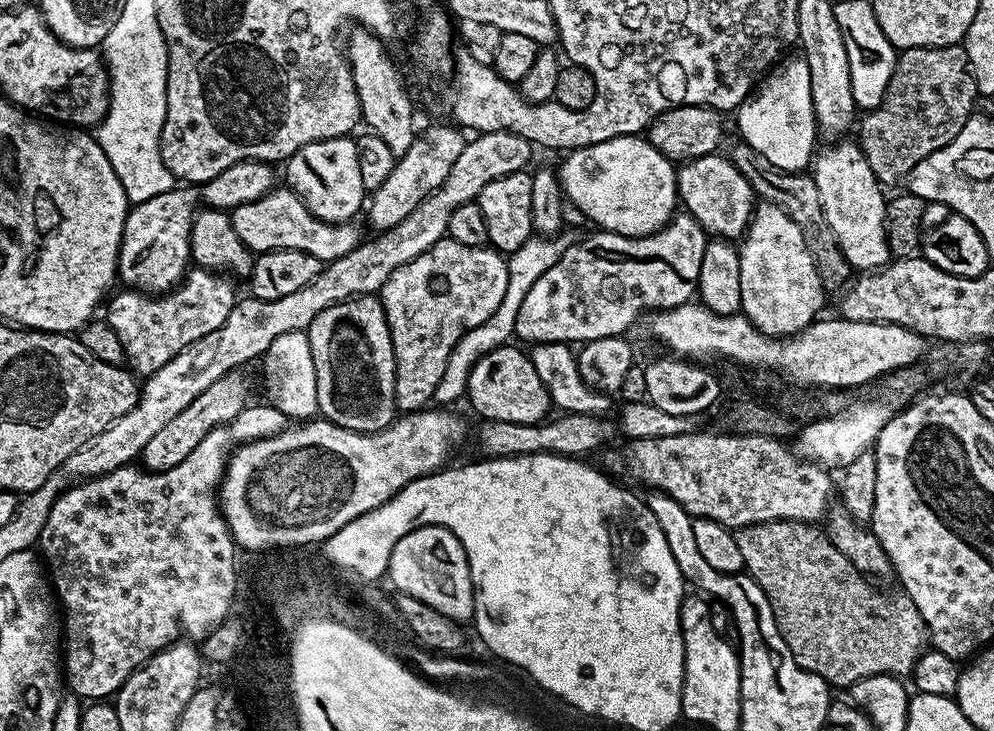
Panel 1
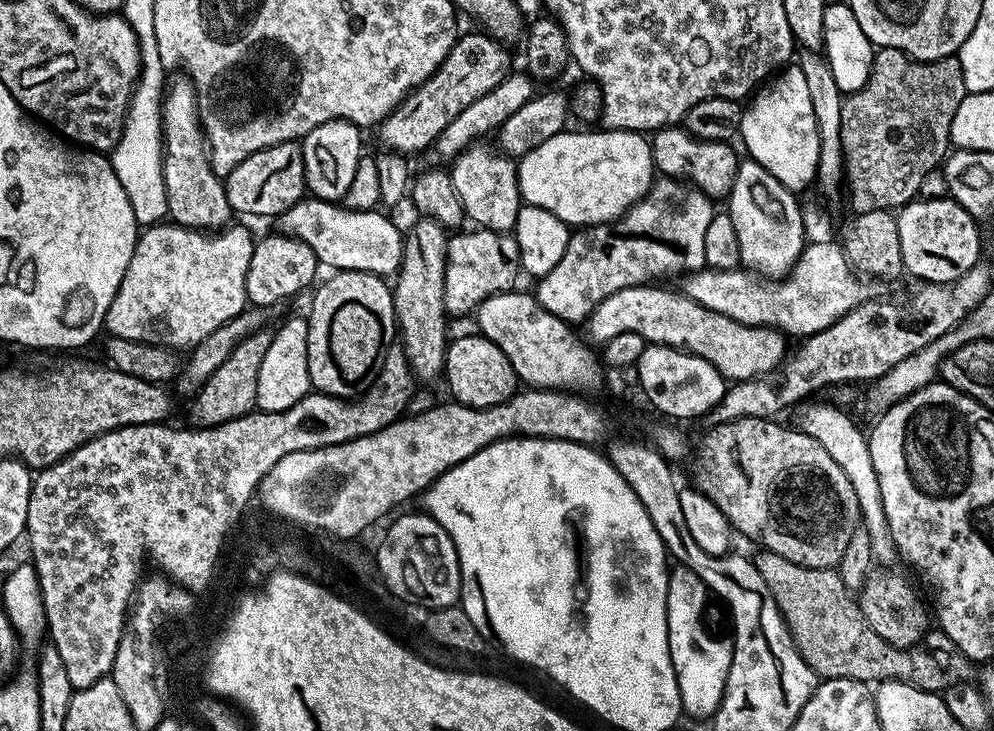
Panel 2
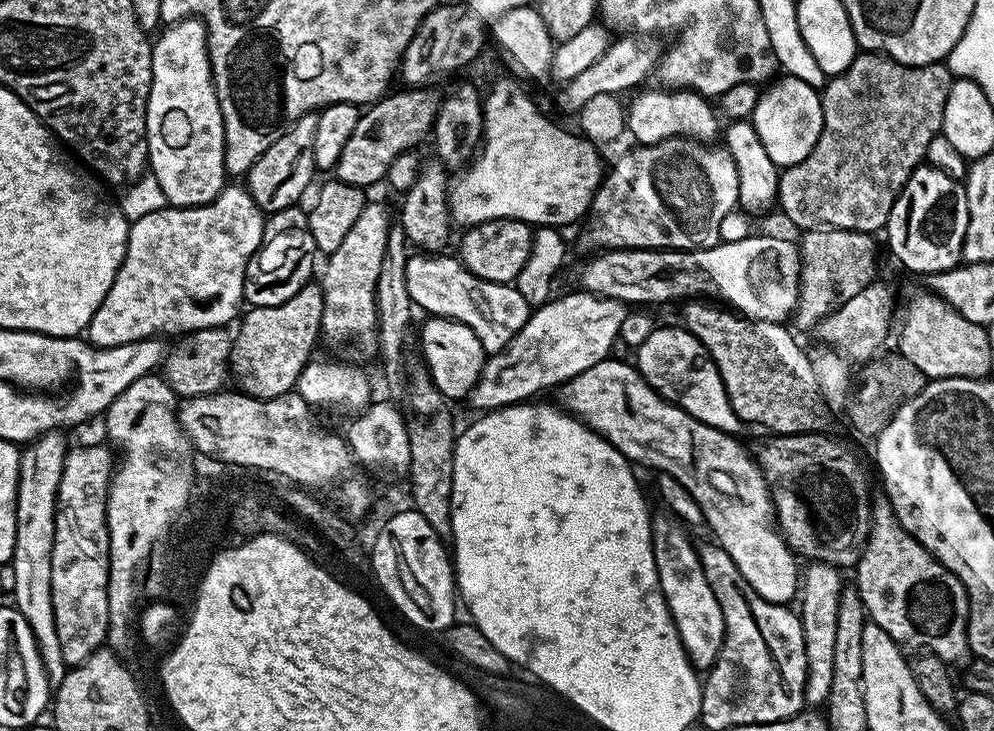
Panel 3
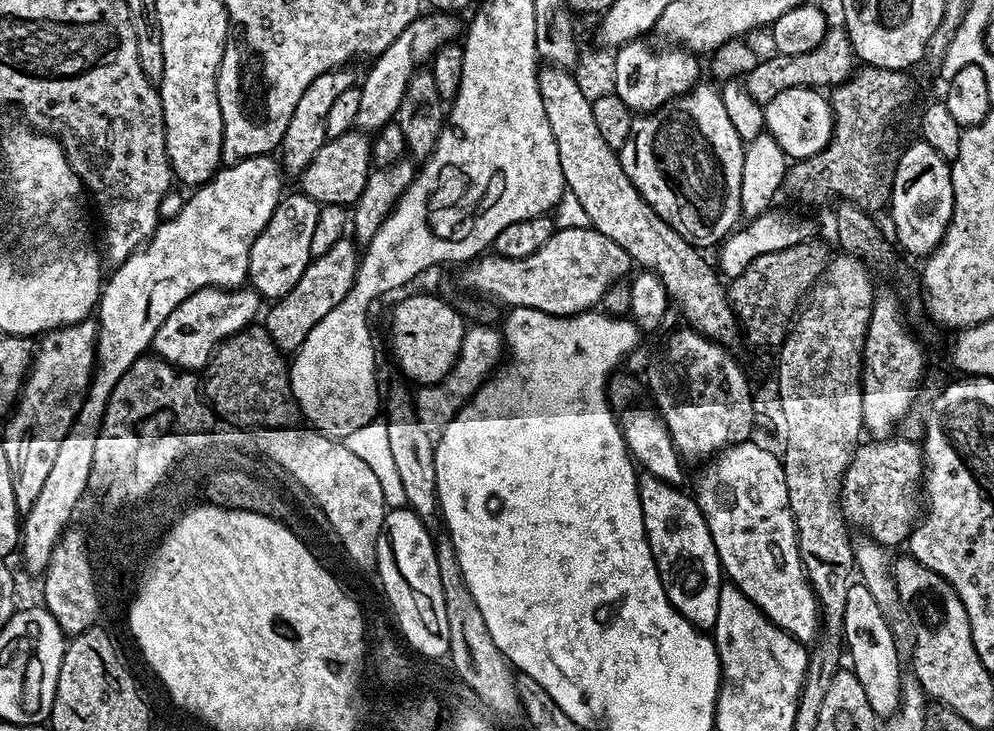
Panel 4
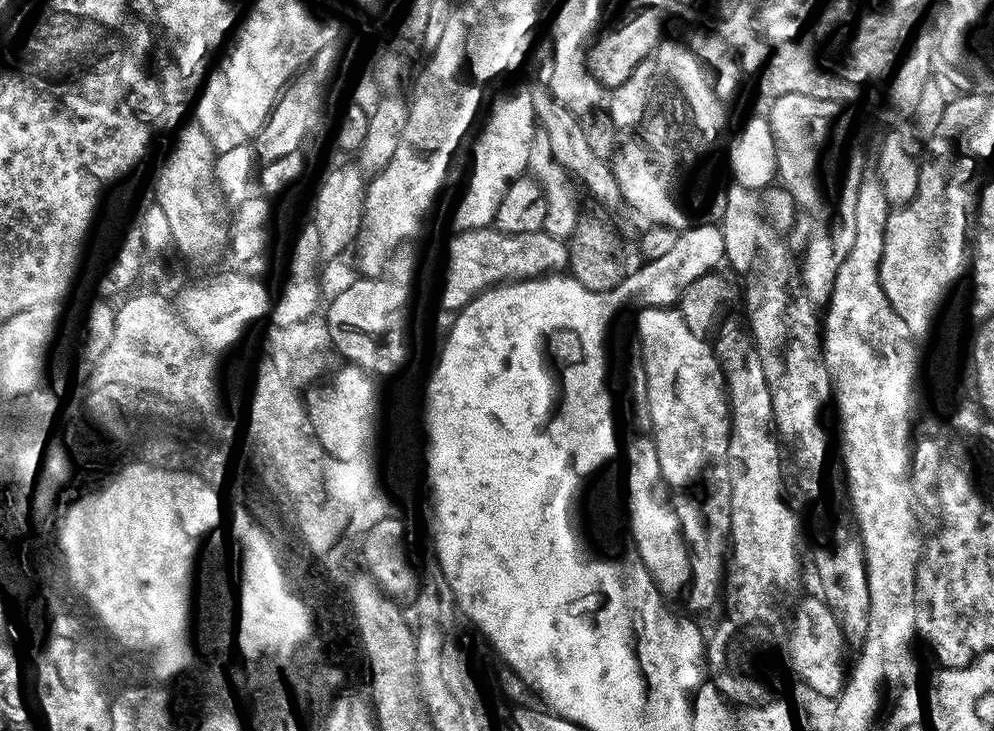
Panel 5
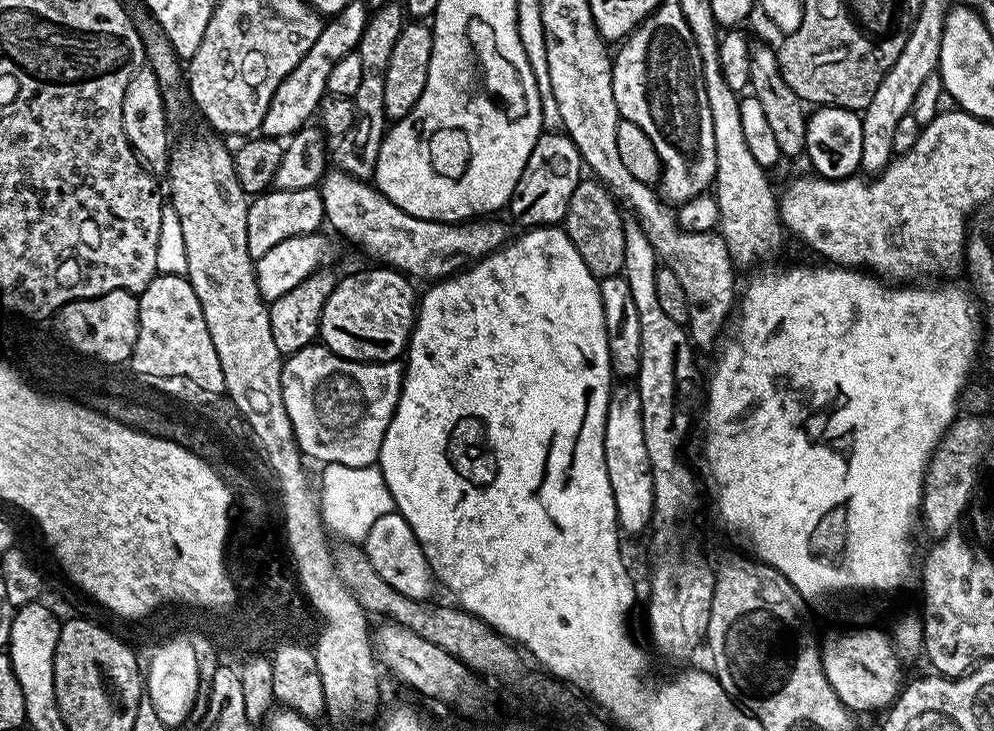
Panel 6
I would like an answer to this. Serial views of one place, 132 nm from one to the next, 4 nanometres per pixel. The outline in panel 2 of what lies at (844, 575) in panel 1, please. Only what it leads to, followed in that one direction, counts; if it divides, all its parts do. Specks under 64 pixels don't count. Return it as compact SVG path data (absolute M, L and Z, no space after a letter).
M761 551L759 555L754 560L758 574L762 574L762 582L766 582L798 654L817 677L825 680L854 678L865 682L900 680L923 692L937 694L943 693L950 686L973 679L973 661L968 660L966 654L962 654L962 650L958 650L958 646L954 646L954 642L950 642L950 638L946 638L942 631L929 631L914 648L895 648L890 646L890 642L878 638L878 634L870 630L866 618L861 614L857 597L843 584L836 568L803 568L773 552Z

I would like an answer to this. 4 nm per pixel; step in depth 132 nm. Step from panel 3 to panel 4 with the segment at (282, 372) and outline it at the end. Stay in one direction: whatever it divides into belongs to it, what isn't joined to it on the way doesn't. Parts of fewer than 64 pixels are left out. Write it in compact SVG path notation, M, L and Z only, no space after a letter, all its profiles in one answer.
M342 238L330 246L324 255L313 258L302 270L302 278L291 288L285 296L280 297L271 305L268 317L262 320L262 326L270 334L277 348L285 354L295 354L306 342L306 334L350 294L352 285L356 282L356 266L358 263L357 241L352 238Z

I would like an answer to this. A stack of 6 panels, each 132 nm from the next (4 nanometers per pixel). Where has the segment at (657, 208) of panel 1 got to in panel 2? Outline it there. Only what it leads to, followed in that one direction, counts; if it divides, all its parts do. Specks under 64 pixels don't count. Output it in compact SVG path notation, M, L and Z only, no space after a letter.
M565 130L554 134L554 138L546 138L537 148L529 148L527 152L519 157L516 177L520 183L520 198L525 205L542 207L544 210L557 215L566 225L569 226L591 226L593 224L606 224L614 220L619 220L633 204L643 200L648 189L652 187L654 179L654 165L652 162L652 146L647 135L638 132L613 132L611 130L599 130L600 132L571 132Z

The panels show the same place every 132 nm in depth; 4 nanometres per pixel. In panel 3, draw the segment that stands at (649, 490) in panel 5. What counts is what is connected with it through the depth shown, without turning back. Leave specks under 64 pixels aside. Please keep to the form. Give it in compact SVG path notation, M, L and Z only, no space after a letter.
M671 514L652 516L652 549L654 562L660 579L660 589L668 603L668 613L676 625L682 646L693 668L707 670L716 664L718 654L724 645L724 619L722 606L706 582L706 570L702 570L700 553L697 545L692 545L688 537L689 529Z

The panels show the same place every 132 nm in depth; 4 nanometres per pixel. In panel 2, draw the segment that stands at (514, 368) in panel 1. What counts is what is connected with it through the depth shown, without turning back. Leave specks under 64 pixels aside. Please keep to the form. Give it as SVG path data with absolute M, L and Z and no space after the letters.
M479 334L460 336L451 341L448 352L444 355L443 379L448 379L448 388L452 391L451 399L457 404L471 408L489 408L498 402L506 402L518 391L518 377L510 358L494 346L486 337Z

